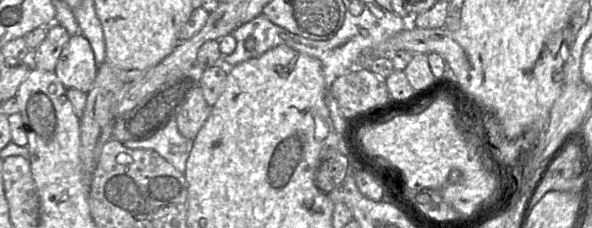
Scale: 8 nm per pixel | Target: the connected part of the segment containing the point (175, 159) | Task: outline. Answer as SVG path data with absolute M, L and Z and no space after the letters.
M172 119L151 138L123 144L129 149L153 150L184 174L193 140L184 137L178 130L176 119Z

